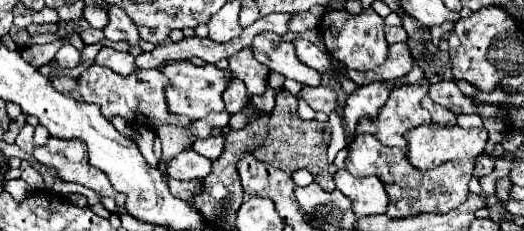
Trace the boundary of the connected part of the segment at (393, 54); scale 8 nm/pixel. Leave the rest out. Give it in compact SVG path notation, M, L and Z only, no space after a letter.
M405 43L389 45L385 63L375 67L375 71L351 71L343 67L341 63L335 63L335 59L331 59L331 69L335 71L335 75L353 79L353 83L357 85L367 85L367 83L381 81L381 79L399 79L399 77L405 77L411 71L411 67L413 67L413 57L409 49L405 47Z

